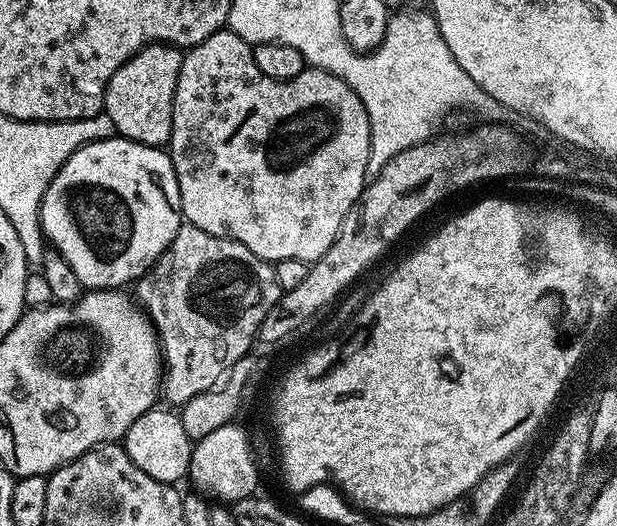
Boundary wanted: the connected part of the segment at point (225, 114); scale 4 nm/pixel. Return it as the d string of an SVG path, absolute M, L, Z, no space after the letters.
M214 30L204 38L198 39L193 46L190 52L184 53L181 62L181 73L177 79L173 105L173 132L169 135L167 145L169 157L173 159L173 169L181 195L180 211L188 223L208 232L221 231L228 234L241 244L246 244L256 256L266 262L277 262L285 257L308 262L316 261L331 246L344 216L367 187L365 167L369 161L369 119L363 102L334 72L328 72L326 68L307 66L292 78L276 79L268 76L263 70L259 70L250 44L242 36L236 36L232 30Z

